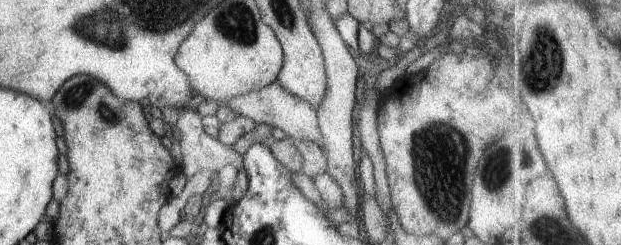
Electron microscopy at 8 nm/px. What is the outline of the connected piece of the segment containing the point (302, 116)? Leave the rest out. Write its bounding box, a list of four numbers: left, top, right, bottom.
[226,79,322,145]

